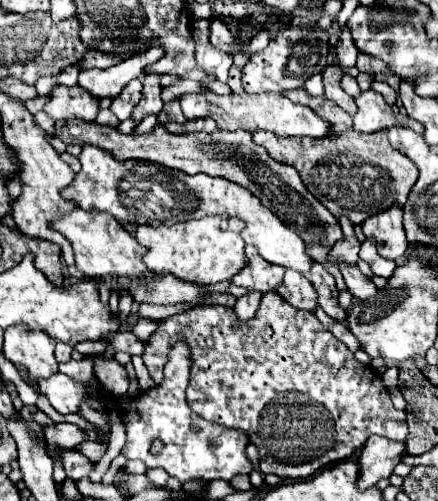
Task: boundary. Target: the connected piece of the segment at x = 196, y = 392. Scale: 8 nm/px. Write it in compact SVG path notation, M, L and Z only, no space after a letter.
M277 292L263 294L257 314L247 322L237 320L237 314L222 305L197 306L163 320L147 340L143 354L147 372L155 384L163 382L163 366L177 340L187 340L193 352L193 368L187 388L189 406L209 422L247 432L249 440L259 448L259 470L263 474L303 480L327 464L347 460L361 450L373 434L399 442L407 438L405 410L393 406L381 376L373 368L359 364L353 358L353 352L325 330L315 314L289 306Z

